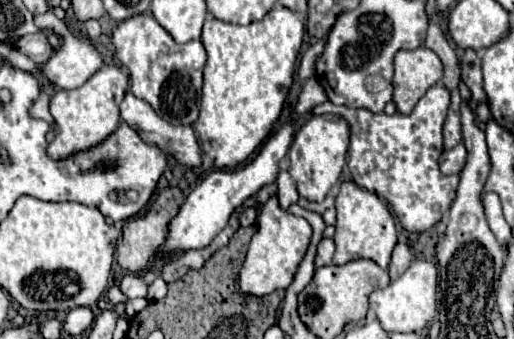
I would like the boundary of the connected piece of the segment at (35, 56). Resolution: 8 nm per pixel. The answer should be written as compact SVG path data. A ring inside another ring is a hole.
M42 33L22 37L22 39L16 43L16 47L18 47L20 53L24 53L26 57L30 57L36 65L44 65L44 63L52 57L52 53L54 53Z

